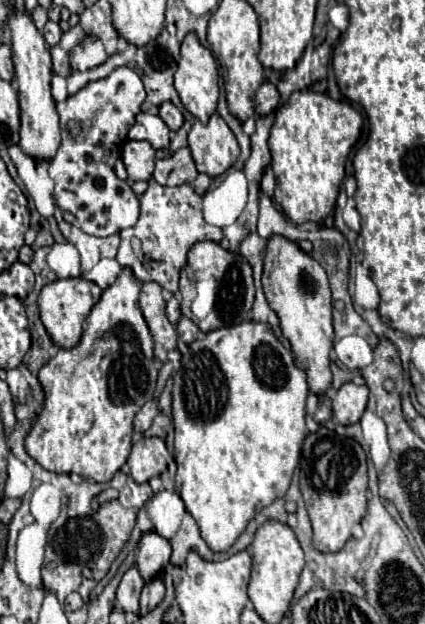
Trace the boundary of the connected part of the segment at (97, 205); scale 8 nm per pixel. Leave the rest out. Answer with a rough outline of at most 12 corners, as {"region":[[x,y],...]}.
{"region":[[115,68],[57,102],[55,202],[91,236],[139,218],[115,162],[145,100]]}

